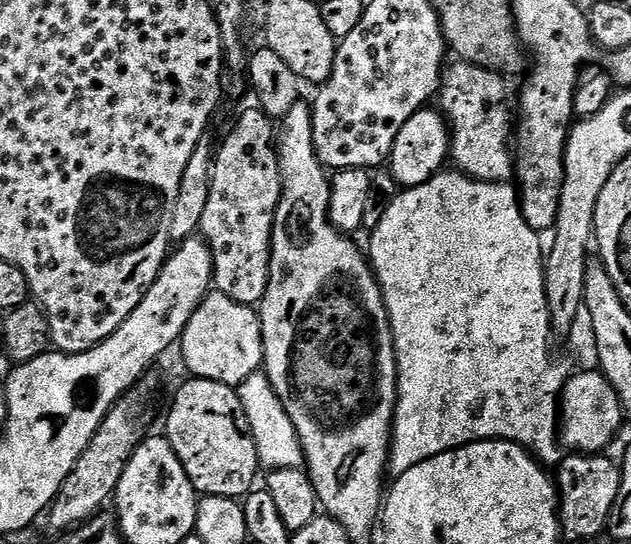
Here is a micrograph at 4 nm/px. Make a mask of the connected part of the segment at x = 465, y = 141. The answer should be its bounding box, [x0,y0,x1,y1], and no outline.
[438,63,514,181]

